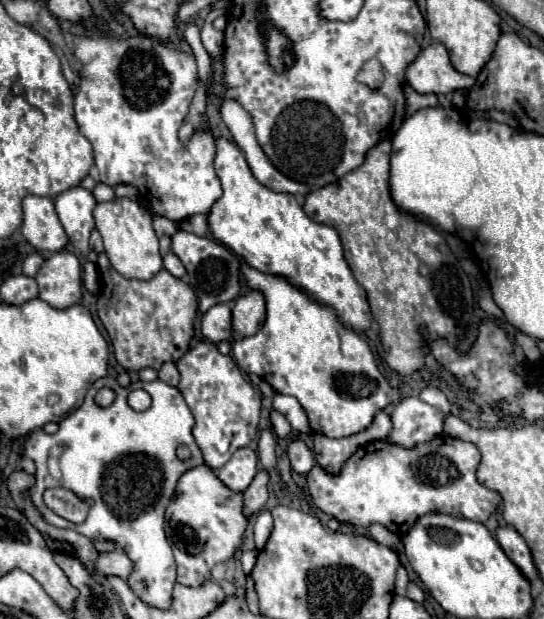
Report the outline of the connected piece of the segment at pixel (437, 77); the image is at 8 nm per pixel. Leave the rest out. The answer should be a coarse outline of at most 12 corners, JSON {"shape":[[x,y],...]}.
{"shape":[[431,42],[405,70],[419,94],[469,90],[441,42]]}

